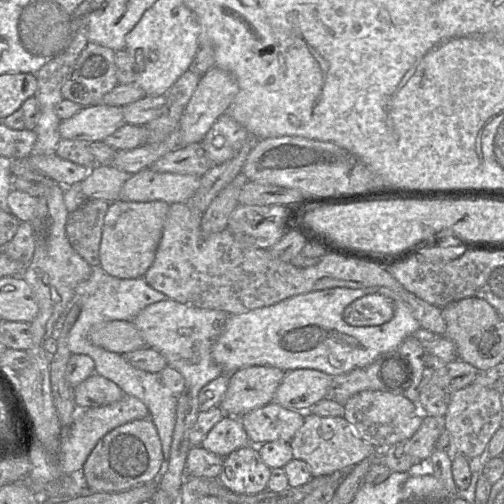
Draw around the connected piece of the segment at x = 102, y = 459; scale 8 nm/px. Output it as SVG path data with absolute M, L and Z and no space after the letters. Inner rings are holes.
M150 416L118 426L101 438L83 466L89 492L116 493L157 481L165 468L161 441Z

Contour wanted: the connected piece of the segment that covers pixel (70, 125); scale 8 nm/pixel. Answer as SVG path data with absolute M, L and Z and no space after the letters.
M96 104L83 106L79 112L59 125L62 139L103 141L126 124L122 107Z

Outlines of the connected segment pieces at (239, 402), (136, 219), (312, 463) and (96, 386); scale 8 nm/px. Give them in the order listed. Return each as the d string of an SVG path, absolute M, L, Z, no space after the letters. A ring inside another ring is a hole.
M249 366L227 374L227 390L219 403L225 415L242 415L269 404L285 371L272 366Z
M116 200L110 203L104 217L99 247L100 267L119 279L143 277L155 258L169 205L163 200L148 202Z
M305 412L304 423L290 441L294 459L303 460L313 477L330 475L335 471L349 471L363 459L370 457L375 447L364 442L344 417L322 417Z
M93 373L73 389L74 401L79 409L101 407L119 401L124 393L112 381Z

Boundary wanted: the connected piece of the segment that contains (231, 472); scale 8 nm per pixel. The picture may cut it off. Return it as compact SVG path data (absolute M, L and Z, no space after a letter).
M256 446L239 448L223 458L219 482L238 494L257 494L267 488L271 469L263 462Z

